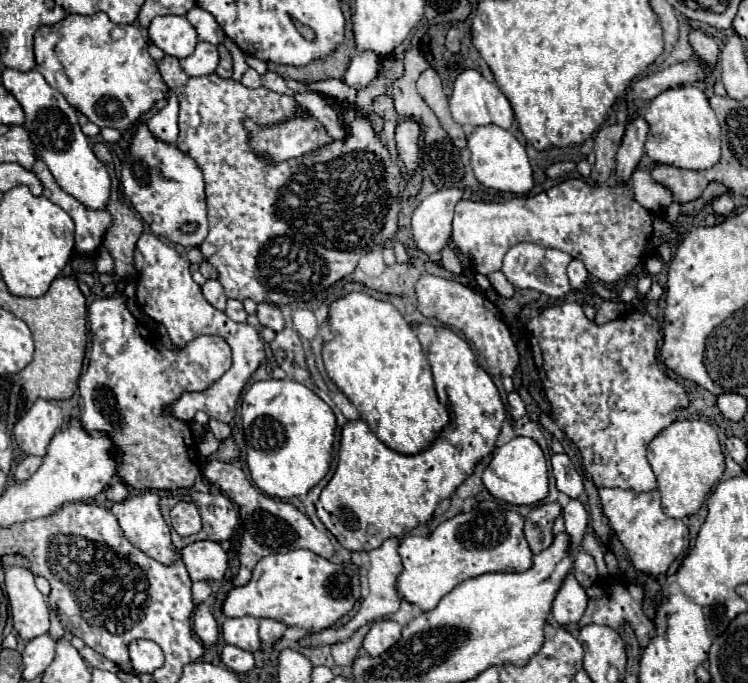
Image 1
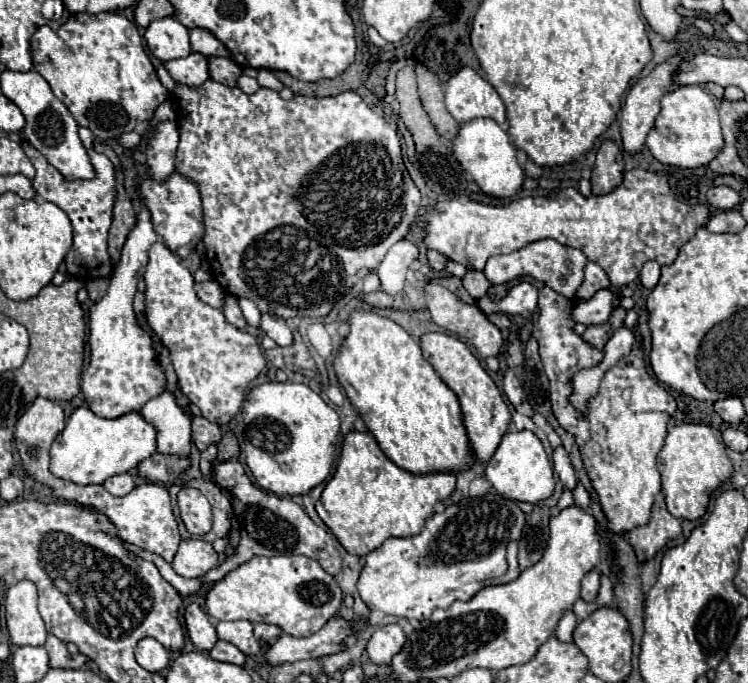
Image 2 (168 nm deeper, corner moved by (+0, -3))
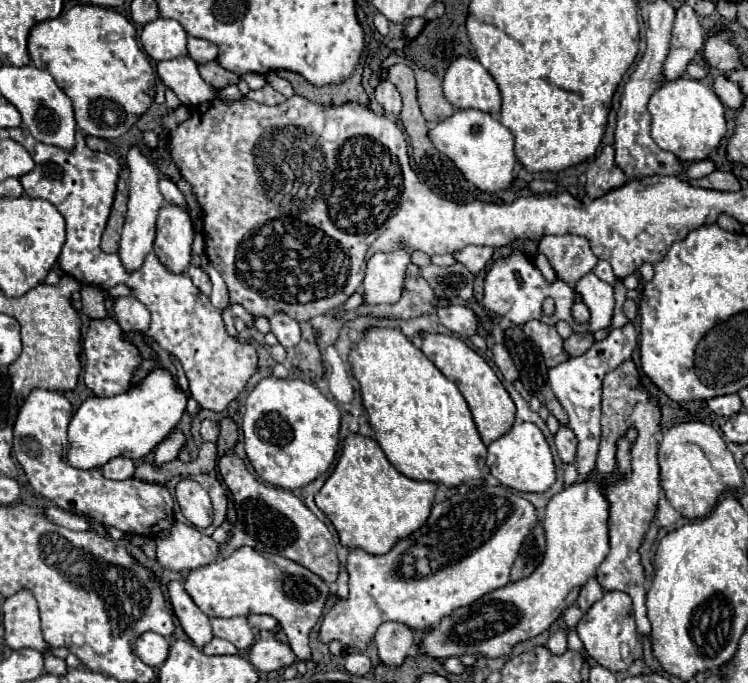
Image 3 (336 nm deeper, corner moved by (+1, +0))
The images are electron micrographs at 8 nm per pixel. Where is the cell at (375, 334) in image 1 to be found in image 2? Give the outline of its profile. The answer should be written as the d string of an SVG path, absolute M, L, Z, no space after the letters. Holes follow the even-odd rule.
M353 311L349 323L351 333L343 341L333 367L381 451L413 475L471 469L477 459L463 425L459 399L423 359L419 343L403 327L371 311Z

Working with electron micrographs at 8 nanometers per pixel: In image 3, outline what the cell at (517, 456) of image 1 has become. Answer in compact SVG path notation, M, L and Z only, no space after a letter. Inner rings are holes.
M516 422L510 428L510 432L506 432L502 438L492 442L488 446L486 464L490 468L490 474L502 486L514 488L518 492L546 492L556 480L556 468L550 446L544 434L540 432L540 428L530 422Z

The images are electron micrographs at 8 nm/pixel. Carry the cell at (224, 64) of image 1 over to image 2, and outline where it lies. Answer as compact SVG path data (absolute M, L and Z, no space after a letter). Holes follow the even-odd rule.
M217 57L217 59L209 59L209 77L213 81L219 81L223 85L235 87L237 79L241 77L241 67L235 65L231 59L227 57Z

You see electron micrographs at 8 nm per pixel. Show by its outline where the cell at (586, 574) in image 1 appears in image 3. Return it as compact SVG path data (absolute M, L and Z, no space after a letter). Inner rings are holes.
M592 576L582 588L580 588L580 596L578 596L578 606L582 608L582 612L586 612L594 602L598 602L604 596L604 588L598 584L598 580Z

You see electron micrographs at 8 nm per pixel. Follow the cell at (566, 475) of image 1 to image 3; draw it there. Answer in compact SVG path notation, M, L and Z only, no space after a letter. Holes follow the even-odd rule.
M560 426L560 430L554 436L554 444L558 450L558 456L564 464L572 464L574 456L576 456L576 436L570 428Z

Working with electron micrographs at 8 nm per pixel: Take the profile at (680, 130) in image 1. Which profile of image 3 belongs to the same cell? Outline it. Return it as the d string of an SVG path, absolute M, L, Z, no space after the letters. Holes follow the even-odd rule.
M680 78L668 82L654 92L648 102L648 112L652 116L652 140L666 152L672 152L682 162L706 160L714 152L726 134L724 106L710 86L700 80Z

